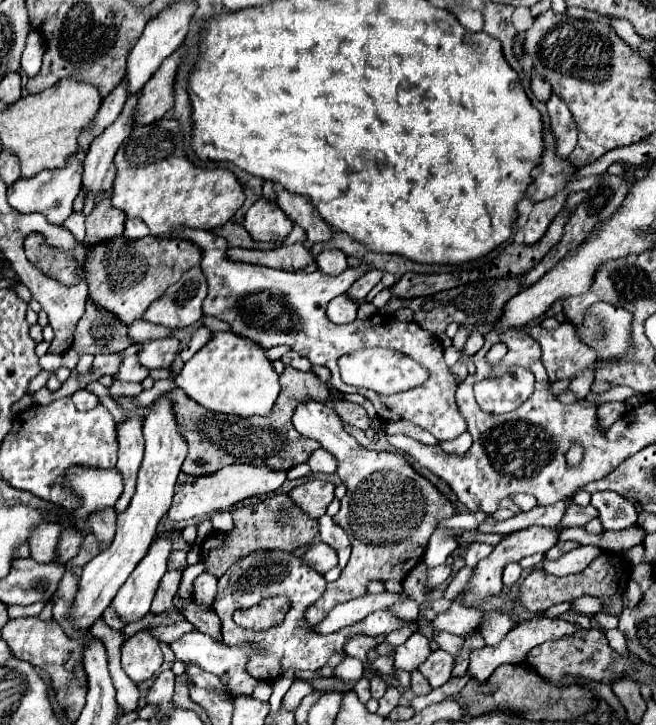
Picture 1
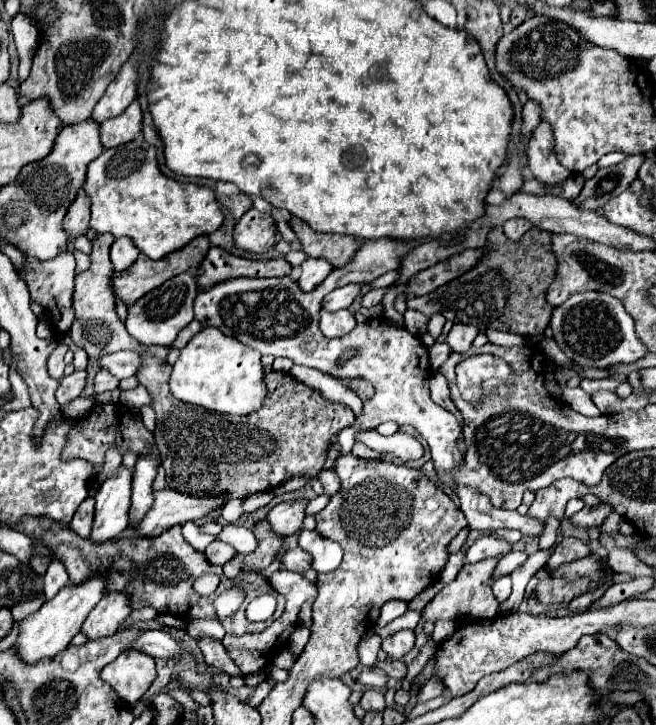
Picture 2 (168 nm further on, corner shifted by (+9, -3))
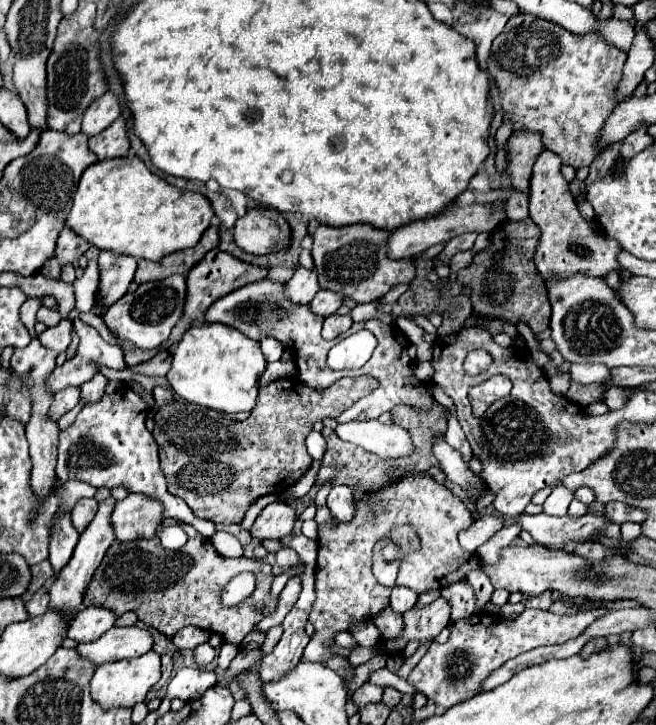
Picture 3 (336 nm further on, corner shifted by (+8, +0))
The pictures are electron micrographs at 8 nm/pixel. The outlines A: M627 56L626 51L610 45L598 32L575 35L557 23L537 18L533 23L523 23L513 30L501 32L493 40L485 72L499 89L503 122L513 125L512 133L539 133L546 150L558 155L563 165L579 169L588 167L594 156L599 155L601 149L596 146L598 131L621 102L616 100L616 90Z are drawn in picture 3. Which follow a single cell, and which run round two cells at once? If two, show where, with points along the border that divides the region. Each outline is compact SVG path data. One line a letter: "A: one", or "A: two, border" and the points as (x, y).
A: one

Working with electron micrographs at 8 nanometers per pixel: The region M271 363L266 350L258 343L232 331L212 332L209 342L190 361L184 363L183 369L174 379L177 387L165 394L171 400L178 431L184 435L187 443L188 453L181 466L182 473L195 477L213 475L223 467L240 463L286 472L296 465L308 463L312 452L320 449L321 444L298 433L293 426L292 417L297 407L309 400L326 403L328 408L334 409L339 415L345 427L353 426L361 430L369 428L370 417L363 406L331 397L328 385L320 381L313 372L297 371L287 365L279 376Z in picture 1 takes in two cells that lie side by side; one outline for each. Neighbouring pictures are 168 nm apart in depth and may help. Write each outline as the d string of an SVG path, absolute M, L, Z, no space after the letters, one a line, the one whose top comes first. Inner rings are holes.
M217 331L212 332L209 342L184 363L174 382L193 401L214 413L245 418L266 416L270 415L281 390L279 375L271 363L266 350L258 343L232 331Z
M290 365L284 369L279 376L281 390L277 402L270 415L266 416L245 418L239 415L214 413L193 401L178 387L165 394L166 398L171 400L178 431L184 435L187 443L188 453L181 466L182 473L195 477L213 475L223 467L240 463L286 472L296 465L308 463L312 452L320 449L321 444L298 433L293 426L292 417L297 407L309 400L326 403L328 408L334 409L339 415L345 427L353 426L361 430L369 428L370 417L367 416L363 406L342 398L331 397L328 385L320 381L313 372L297 371Z

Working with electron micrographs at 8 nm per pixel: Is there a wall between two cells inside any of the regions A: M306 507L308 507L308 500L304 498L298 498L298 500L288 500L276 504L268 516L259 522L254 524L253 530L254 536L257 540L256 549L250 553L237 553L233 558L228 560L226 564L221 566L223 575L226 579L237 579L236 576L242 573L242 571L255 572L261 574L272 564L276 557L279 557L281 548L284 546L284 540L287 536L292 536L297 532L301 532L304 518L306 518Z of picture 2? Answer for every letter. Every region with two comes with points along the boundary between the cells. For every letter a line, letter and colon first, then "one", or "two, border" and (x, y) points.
A: two, border (266, 517), (269, 525), (285, 537)

